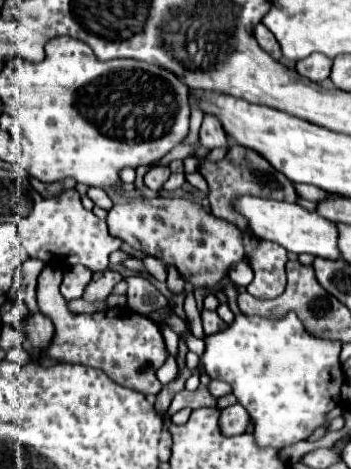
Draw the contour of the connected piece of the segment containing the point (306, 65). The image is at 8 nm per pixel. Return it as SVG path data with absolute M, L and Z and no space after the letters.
M320 53L308 55L308 59L302 59L300 63L296 63L296 71L314 83L324 81L330 75L330 67L332 67L332 61Z

